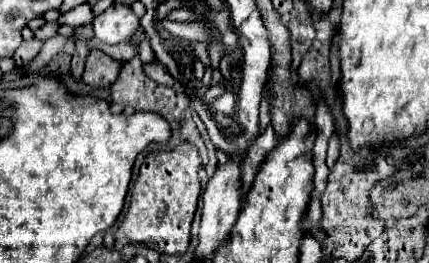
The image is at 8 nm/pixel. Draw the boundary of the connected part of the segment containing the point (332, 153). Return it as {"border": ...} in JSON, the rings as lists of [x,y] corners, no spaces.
{"border":[[[333,135],[329,139],[329,149],[327,149],[327,167],[329,169],[335,165],[337,157],[339,157],[339,139],[337,139],[337,135]]]}

